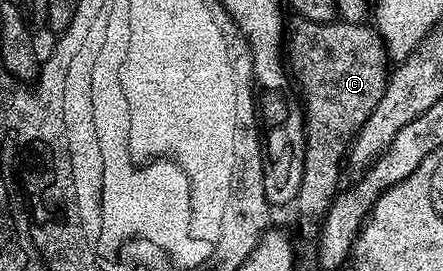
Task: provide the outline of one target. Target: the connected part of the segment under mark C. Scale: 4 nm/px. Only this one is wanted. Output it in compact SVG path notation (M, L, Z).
M293 18L293 21L288 21L287 24L287 64L291 69L292 79L295 84L301 87L300 103L303 105L303 115L305 117L305 157L303 158L303 178L299 182L299 190L297 191L297 199L295 207L297 212L306 220L307 223L313 226L320 225L325 218L325 213L329 211L333 204L334 196L338 195L339 187L337 183L341 180L341 163L344 165L347 160L347 153L357 137L357 131L363 126L363 122L367 122L367 118L371 118L371 110L375 110L375 106L379 106L379 98L383 98L383 90L385 83L389 81L391 75L391 60L387 55L387 49L384 40L381 39L381 33L376 27L370 26L368 23L350 24L344 22L334 22L332 24L320 24L319 22L311 22L310 20L302 20Z

